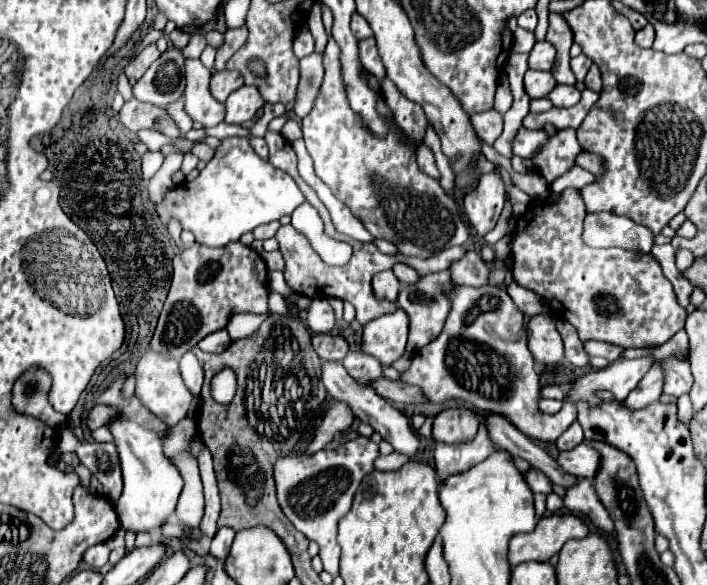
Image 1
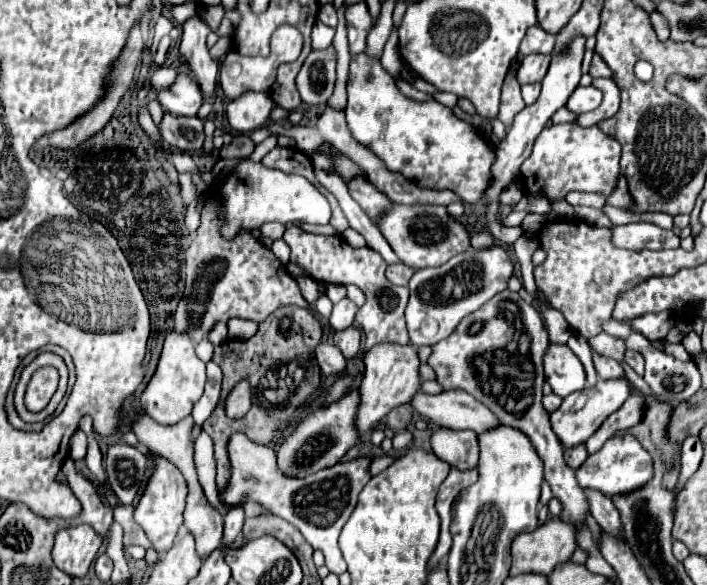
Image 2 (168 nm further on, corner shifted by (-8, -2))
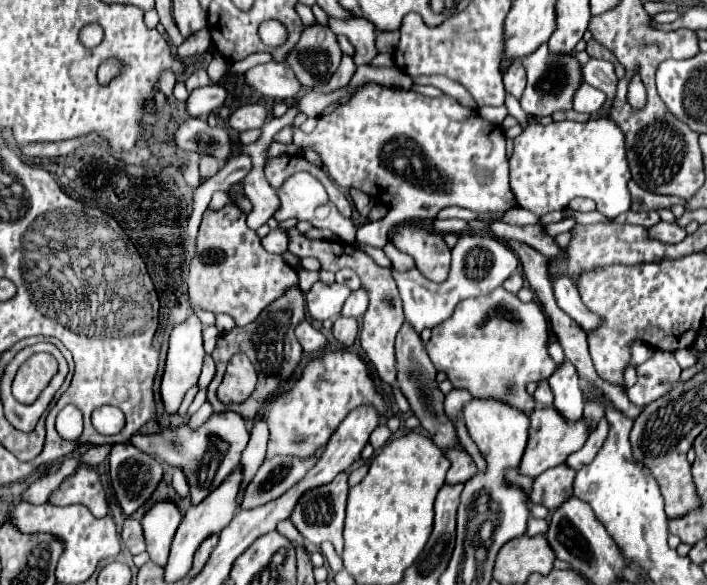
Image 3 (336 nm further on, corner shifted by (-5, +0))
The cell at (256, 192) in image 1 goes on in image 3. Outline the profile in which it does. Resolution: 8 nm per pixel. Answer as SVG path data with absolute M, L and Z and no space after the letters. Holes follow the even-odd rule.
M297 172L297 174L293 174L275 192L277 192L279 202L281 202L279 210L273 214L275 220L279 220L279 222L281 220L287 220L287 218L307 220L307 222L311 222L317 228L329 228L331 232L335 232L347 244L353 244L355 242L355 226L353 226L353 222L349 218L343 218L337 212L335 204L331 204L331 200L327 198L327 192L321 186L321 182L317 178L313 178L309 172Z

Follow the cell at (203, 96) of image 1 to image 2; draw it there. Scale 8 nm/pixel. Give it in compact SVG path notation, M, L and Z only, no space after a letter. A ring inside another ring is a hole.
M192 16L182 24L180 54L184 54L192 66L192 78L200 84L204 96L212 94L218 86L218 64L212 60L206 48L206 36L210 26L200 18Z

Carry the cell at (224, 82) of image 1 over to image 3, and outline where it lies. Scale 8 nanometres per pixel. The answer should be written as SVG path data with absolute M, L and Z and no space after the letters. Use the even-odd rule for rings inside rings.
M267 62L259 64L243 74L245 84L263 96L277 98L277 100L287 100L299 94L301 84L297 82L293 70L283 64L283 62Z

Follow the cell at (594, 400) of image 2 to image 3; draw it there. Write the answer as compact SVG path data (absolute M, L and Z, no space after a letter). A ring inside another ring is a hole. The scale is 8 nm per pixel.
M535 408L531 414L531 432L529 432L529 444L527 450L523 454L519 472L527 474L527 476L539 476L541 472L555 468L559 464L563 464L567 460L567 456L575 450L579 450L583 446L583 442L589 438L589 422L583 418L579 418L579 422L567 422L567 418L563 418L563 414L559 414L559 410L551 408Z

